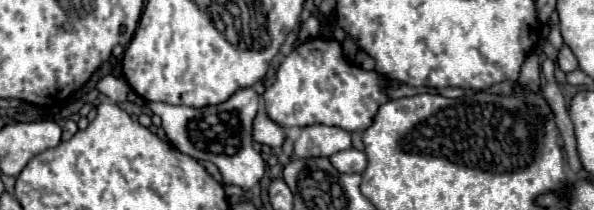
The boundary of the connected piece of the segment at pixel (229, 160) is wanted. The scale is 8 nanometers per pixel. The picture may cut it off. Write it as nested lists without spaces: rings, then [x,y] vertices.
[[[252,87],[238,89],[228,101],[204,109],[194,107],[174,107],[166,103],[144,103],[152,113],[156,113],[162,119],[162,127],[166,131],[166,137],[170,143],[194,157],[194,159],[206,159],[212,161],[224,179],[224,185],[236,185],[242,191],[250,191],[260,177],[264,175],[264,161],[260,153],[252,147],[252,119],[258,111],[258,93]]]

